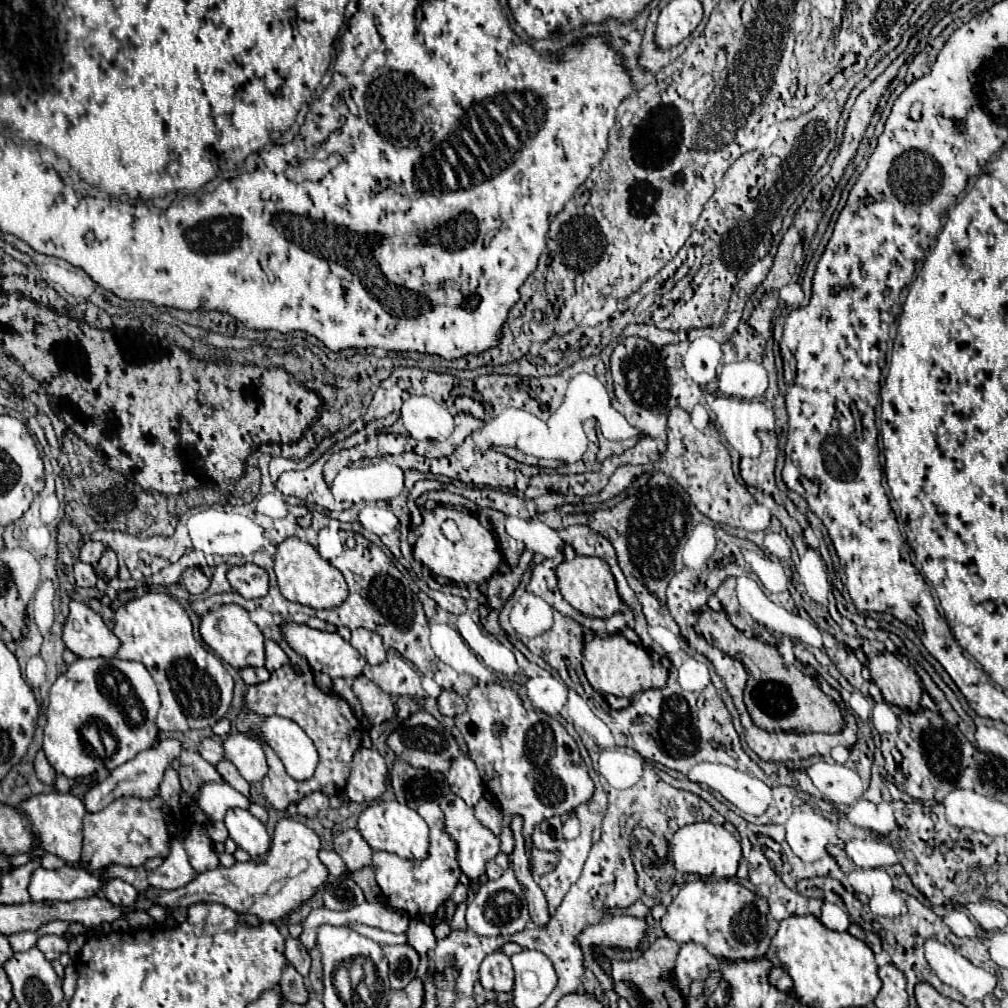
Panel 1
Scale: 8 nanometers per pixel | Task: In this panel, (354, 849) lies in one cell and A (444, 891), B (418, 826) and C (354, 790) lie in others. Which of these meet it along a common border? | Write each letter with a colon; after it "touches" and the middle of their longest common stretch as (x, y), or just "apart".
A: touches (371, 858)
B: touches (365, 840)
C: apart

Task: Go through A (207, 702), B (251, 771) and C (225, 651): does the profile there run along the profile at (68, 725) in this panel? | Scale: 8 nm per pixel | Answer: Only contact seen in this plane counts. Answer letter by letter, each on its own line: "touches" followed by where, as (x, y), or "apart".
A: touches (154, 681)
B: apart
C: apart

